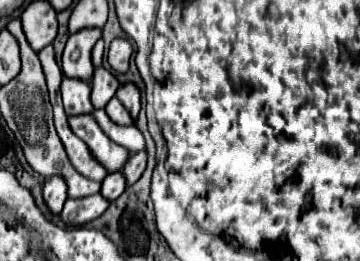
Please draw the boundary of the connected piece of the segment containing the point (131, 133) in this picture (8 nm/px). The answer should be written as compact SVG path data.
M95 110L93 112L97 124L101 126L101 130L107 134L107 138L119 146L123 146L129 154L137 154L145 148L145 140L143 140L143 134L137 130L137 126L117 126L113 124L105 110Z

